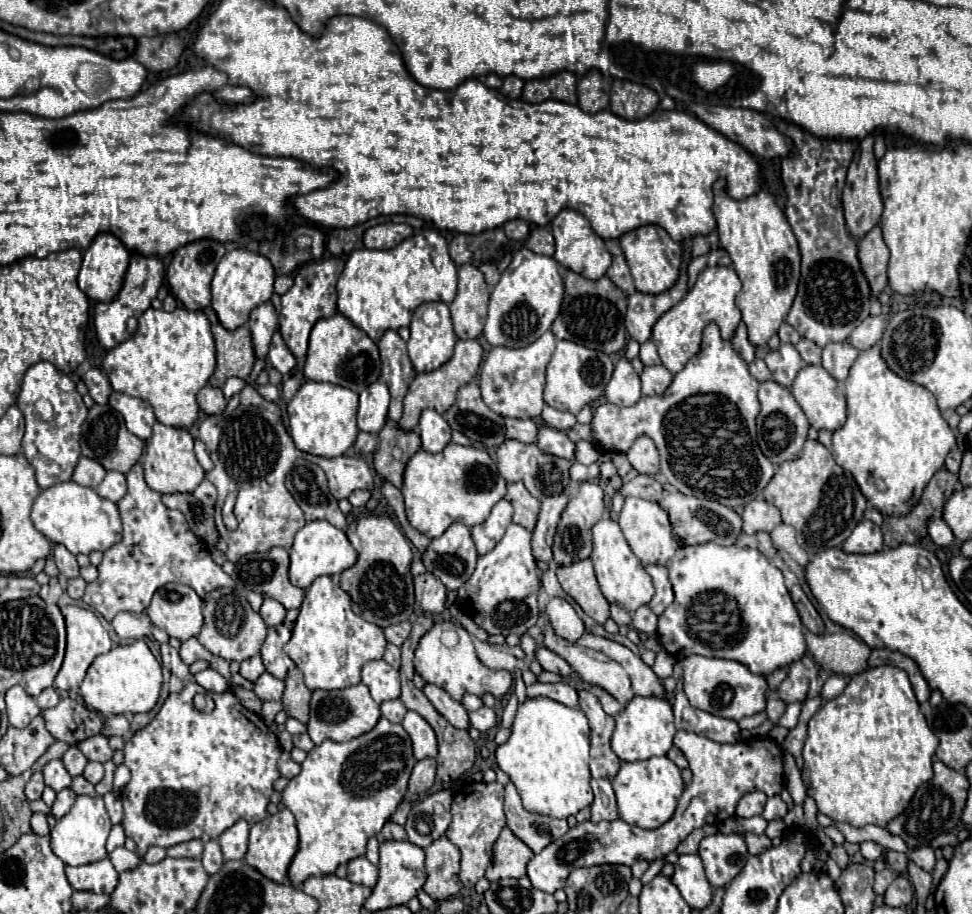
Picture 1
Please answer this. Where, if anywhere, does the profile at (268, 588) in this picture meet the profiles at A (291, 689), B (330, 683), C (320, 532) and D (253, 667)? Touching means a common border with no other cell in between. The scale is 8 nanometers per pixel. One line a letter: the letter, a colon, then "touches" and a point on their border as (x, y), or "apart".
A: apart
B: touches (303, 599)
C: touches (288, 574)
D: apart

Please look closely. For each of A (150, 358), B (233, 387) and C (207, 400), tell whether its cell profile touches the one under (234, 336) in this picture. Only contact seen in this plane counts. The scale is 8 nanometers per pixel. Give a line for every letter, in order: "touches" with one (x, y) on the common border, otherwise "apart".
A: touches (215, 352)
B: touches (232, 377)
C: touches (214, 386)

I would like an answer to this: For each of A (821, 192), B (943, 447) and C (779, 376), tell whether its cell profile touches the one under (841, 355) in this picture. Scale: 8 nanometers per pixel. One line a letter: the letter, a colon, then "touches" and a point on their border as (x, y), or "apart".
A: touches (834, 342)
B: touches (850, 368)
C: apart

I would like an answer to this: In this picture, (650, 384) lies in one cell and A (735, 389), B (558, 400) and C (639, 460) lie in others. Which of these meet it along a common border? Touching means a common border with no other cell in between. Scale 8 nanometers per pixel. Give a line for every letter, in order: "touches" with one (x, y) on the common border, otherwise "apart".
A: touches (661, 393)
B: apart
C: apart

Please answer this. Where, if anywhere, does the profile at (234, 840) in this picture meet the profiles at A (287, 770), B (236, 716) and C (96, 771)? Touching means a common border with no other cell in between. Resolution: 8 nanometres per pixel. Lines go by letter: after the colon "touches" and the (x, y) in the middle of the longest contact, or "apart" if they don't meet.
A: apart
B: touches (232, 825)
C: apart

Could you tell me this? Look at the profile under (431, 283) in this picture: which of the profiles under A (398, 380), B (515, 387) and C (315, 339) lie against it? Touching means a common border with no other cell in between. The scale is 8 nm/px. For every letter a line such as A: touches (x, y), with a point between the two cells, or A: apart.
A: touches (386, 331)
B: apart
C: touches (357, 327)

